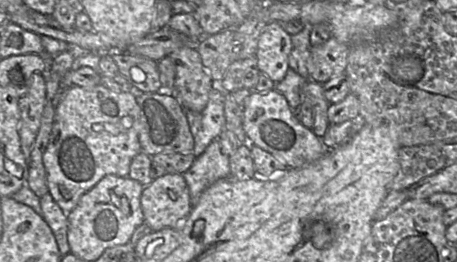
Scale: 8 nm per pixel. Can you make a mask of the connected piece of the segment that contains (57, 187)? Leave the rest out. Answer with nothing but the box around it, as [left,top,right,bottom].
[42,84,141,213]

